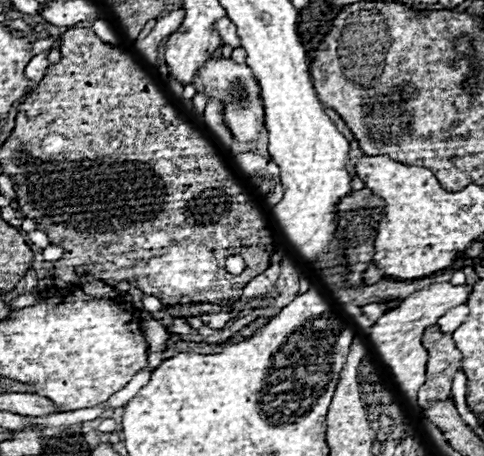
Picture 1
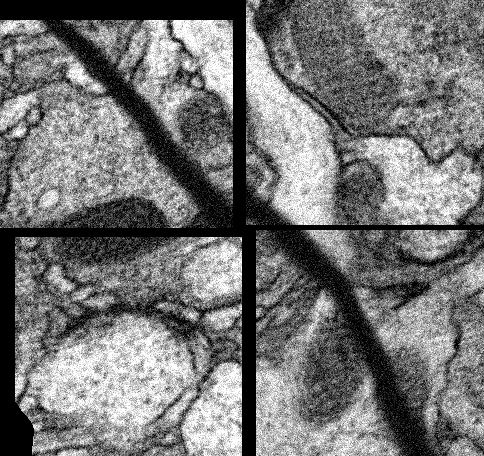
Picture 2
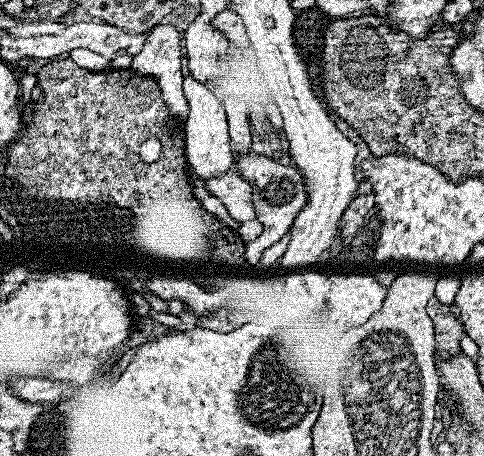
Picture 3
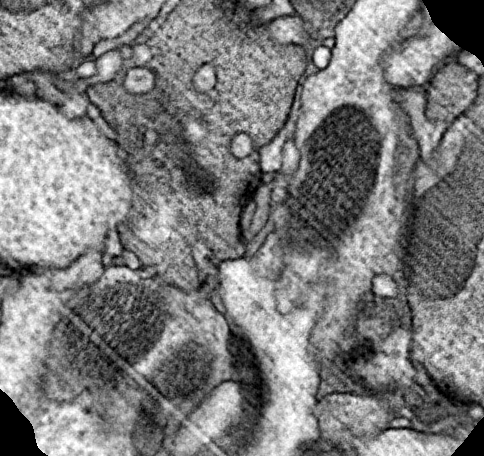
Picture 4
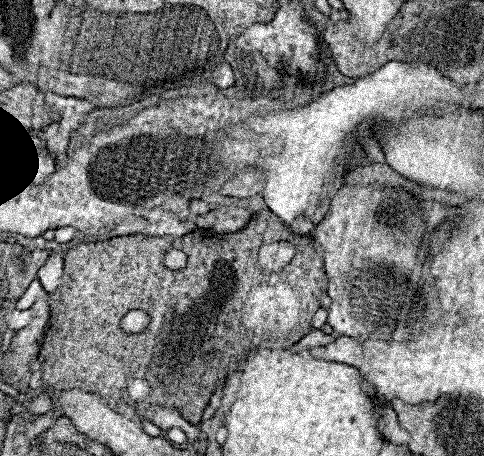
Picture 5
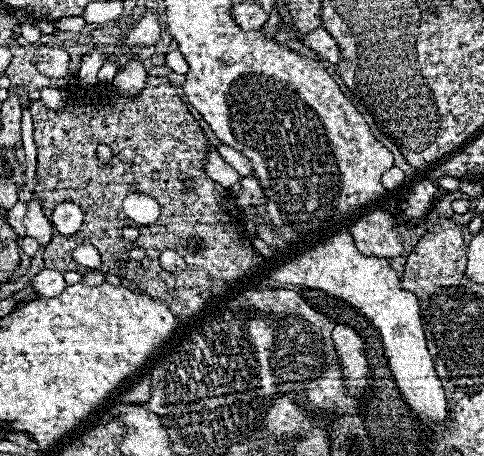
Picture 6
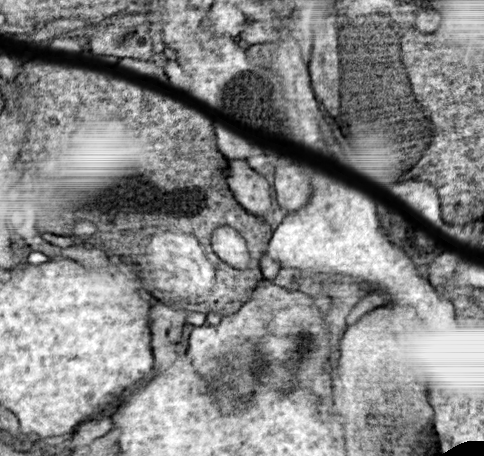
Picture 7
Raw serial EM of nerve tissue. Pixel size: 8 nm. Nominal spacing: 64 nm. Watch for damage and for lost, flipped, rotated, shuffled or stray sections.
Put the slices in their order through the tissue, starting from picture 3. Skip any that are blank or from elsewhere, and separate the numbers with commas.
3, 1, 2, 7, 5, 4, 6

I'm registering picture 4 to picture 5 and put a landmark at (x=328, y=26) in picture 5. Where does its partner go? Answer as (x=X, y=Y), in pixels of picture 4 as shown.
(x=379, y=407)

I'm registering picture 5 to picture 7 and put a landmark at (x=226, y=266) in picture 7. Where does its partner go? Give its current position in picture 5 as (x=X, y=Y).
(x=286, y=269)

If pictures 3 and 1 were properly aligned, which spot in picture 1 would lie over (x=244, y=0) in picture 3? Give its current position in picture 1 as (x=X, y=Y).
(x=236, y=3)

